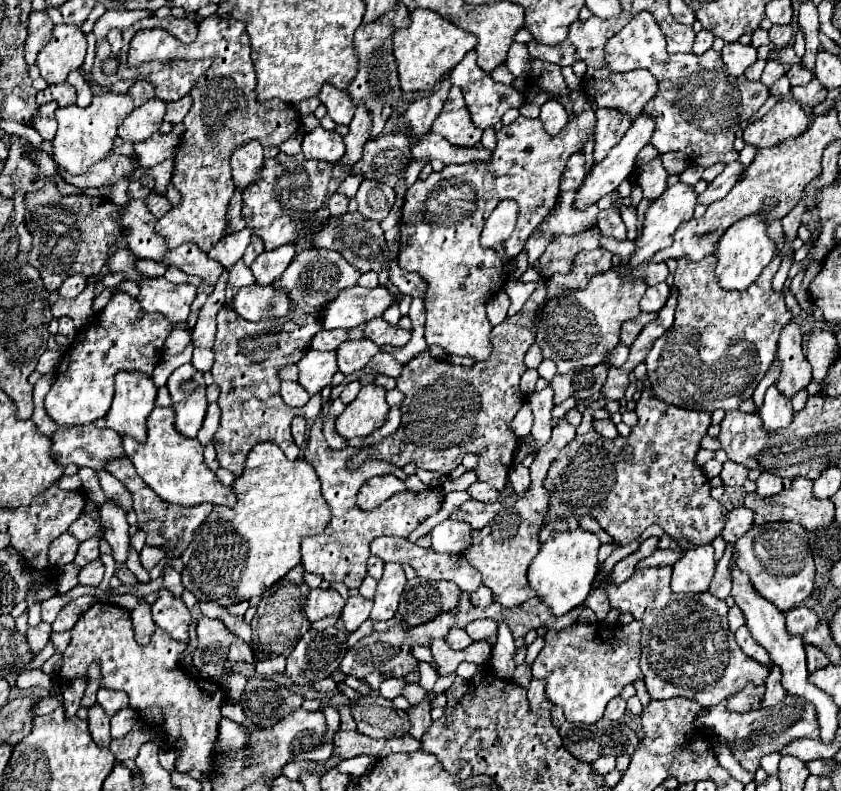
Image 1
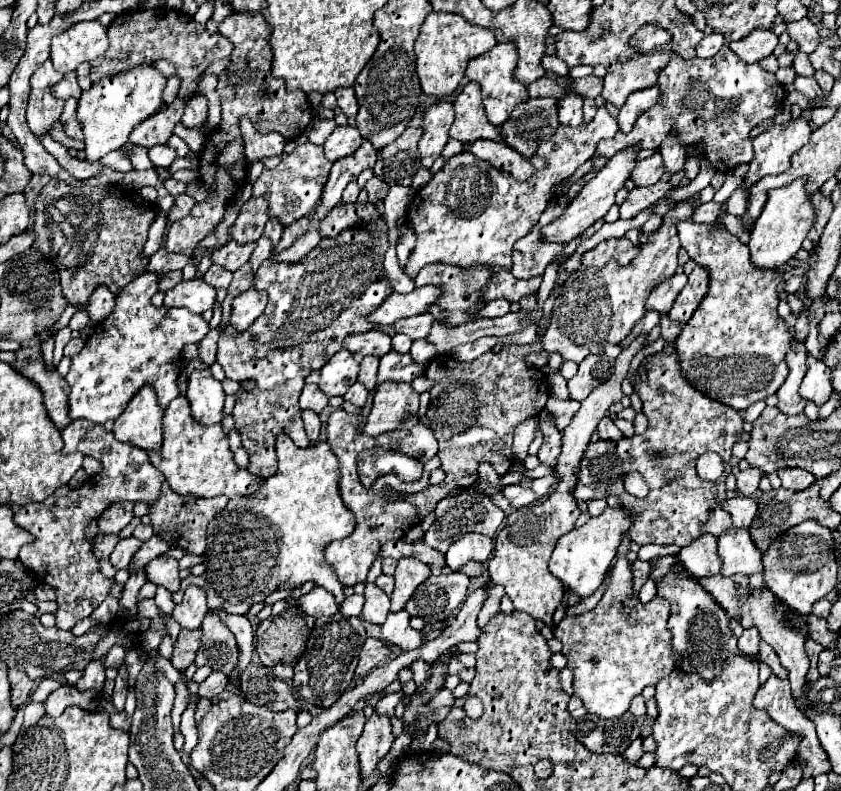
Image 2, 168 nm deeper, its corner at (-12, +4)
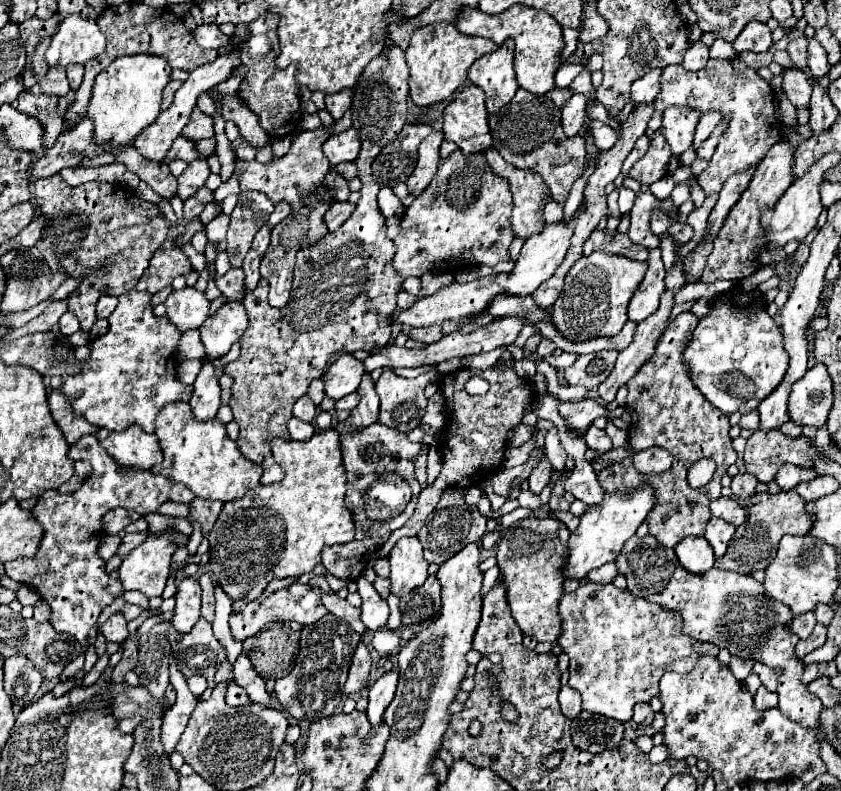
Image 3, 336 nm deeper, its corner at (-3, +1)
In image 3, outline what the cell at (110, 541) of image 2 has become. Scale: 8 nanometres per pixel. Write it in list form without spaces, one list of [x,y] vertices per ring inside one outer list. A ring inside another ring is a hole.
[[[105,535],[101,539],[101,545],[99,545],[99,557],[103,561],[109,561],[117,553],[119,543],[121,543],[121,537],[119,535]]]

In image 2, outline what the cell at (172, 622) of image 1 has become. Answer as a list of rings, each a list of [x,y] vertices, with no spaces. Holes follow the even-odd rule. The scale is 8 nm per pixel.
[[[188,586],[186,592],[184,592],[184,600],[174,606],[172,618],[182,628],[196,630],[196,628],[200,628],[206,614],[208,614],[206,592],[202,588],[198,588],[198,586]]]

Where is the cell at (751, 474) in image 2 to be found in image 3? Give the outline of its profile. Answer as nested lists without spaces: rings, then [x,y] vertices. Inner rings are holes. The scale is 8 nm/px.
[[[743,473],[743,475],[735,475],[733,477],[733,483],[731,483],[731,489],[733,489],[733,495],[735,497],[751,497],[755,493],[755,487],[757,487],[757,477],[749,475],[749,473]]]

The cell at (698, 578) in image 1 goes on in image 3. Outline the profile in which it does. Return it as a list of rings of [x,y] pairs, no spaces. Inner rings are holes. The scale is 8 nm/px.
[[[685,537],[675,547],[675,553],[679,557],[679,563],[691,573],[705,573],[715,563],[713,547],[705,537]]]

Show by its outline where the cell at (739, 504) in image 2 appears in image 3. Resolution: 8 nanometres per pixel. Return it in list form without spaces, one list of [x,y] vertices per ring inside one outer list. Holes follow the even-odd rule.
[[[719,497],[711,503],[711,513],[713,517],[721,517],[729,523],[733,523],[735,527],[739,527],[745,521],[745,509],[731,497]]]

